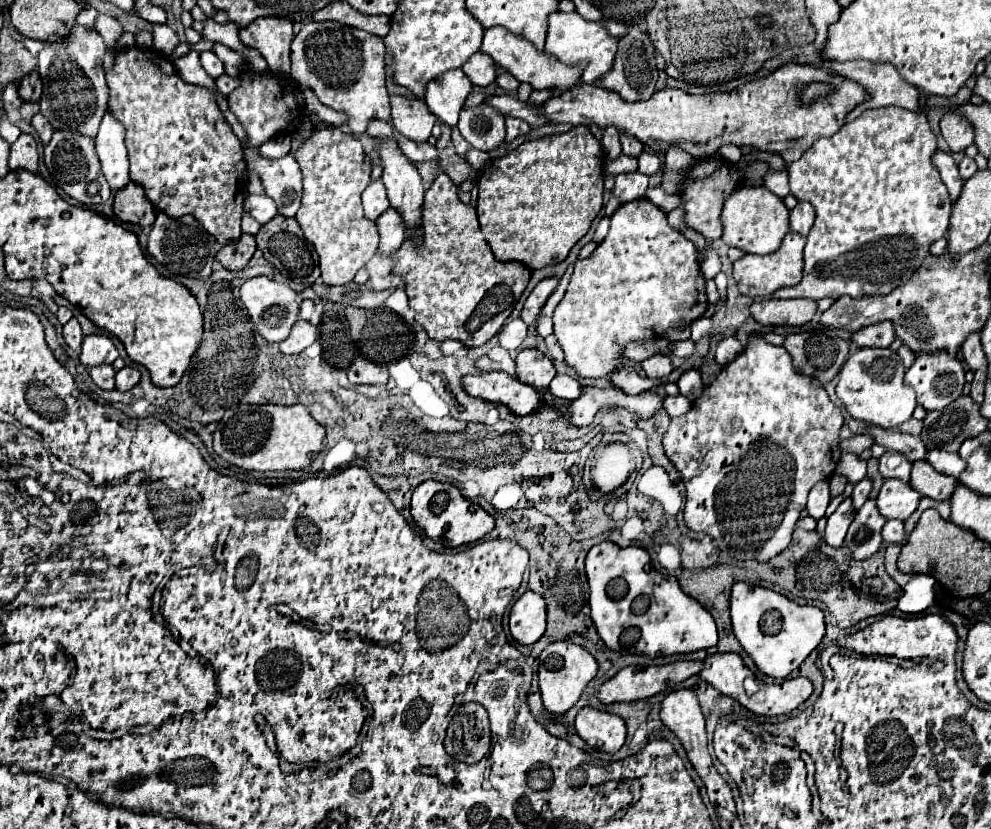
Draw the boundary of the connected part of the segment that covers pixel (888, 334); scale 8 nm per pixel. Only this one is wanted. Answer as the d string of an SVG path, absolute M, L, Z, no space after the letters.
M882 321L878 325L868 325L866 329L860 329L852 335L852 341L858 347L890 347L894 341L894 327L890 321Z

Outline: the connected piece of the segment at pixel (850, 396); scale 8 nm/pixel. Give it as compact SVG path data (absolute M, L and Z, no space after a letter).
M858 349L850 355L844 363L842 371L838 373L836 395L844 403L846 411L864 423L894 429L900 423L912 417L916 403L916 393L912 387L904 383L904 365L898 353L890 349Z

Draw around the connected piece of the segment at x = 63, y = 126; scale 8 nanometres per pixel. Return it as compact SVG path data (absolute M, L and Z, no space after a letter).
M76 25L68 37L46 45L46 49L38 53L38 73L44 85L40 109L54 129L96 137L108 109L108 85L102 69L104 51L106 47L98 33L90 33L88 29L82 29L82 25Z

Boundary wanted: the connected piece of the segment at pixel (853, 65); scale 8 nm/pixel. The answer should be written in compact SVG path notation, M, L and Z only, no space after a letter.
M848 61L828 65L836 75L844 75L852 81L858 81L872 93L872 99L864 103L864 111L870 107L888 107L896 105L914 113L922 111L920 91L912 83L904 81L902 75L890 63L872 63L872 61Z

